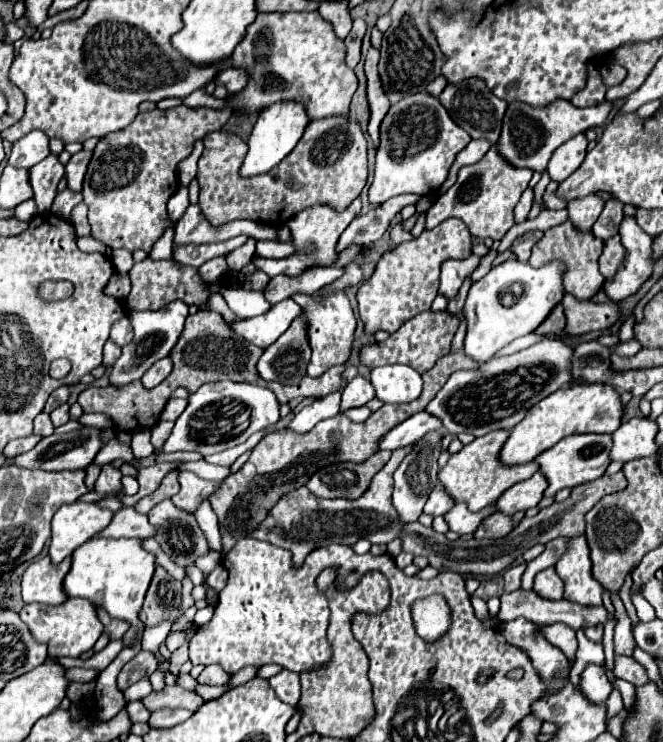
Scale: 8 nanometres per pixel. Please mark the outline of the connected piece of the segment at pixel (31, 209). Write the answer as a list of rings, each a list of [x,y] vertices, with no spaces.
[[[34,199],[26,200],[26,202],[22,202],[22,204],[18,204],[18,206],[14,208],[14,216],[16,216],[18,220],[22,220],[22,222],[30,222],[36,214],[38,214],[38,210],[36,210]]]

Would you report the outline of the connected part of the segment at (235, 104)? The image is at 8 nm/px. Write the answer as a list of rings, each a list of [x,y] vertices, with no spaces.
[[[270,12],[258,14],[248,26],[248,32],[240,46],[232,54],[232,66],[242,68],[248,74],[248,86],[234,94],[234,98],[217,99],[196,90],[182,102],[190,108],[242,108],[244,112],[260,112],[276,102],[292,100],[306,108],[310,120],[322,120],[330,116],[348,116],[352,94],[356,92],[358,78],[344,62],[346,48],[336,36],[334,26],[314,12]]]

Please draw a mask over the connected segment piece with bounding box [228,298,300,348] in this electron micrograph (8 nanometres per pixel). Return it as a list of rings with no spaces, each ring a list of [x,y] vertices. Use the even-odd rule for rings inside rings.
[[[288,298],[274,304],[268,312],[256,318],[234,320],[234,322],[228,322],[228,326],[230,330],[246,338],[248,342],[256,344],[258,348],[268,348],[272,342],[276,342],[280,334],[288,330],[292,318],[296,318],[298,312],[300,312],[300,306],[292,298]]]

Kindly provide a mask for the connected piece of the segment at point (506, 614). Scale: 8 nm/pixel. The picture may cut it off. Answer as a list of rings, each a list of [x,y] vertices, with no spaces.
[[[519,589],[510,594],[502,594],[500,596],[500,612],[496,614],[500,622],[510,622],[516,618],[526,618],[534,624],[554,624],[554,622],[564,622],[574,630],[586,630],[588,626],[596,626],[596,624],[606,624],[610,620],[610,614],[604,606],[576,606],[568,600],[546,600],[540,598],[533,590]]]

